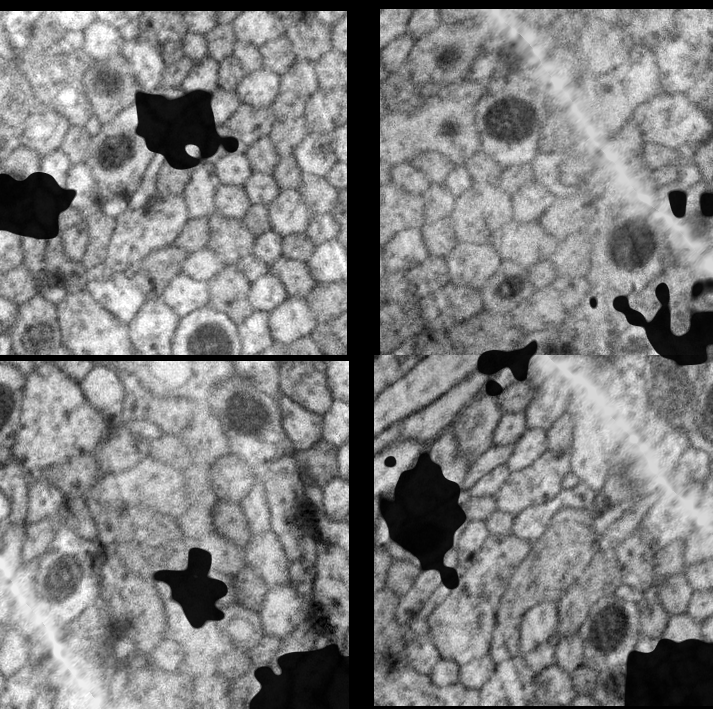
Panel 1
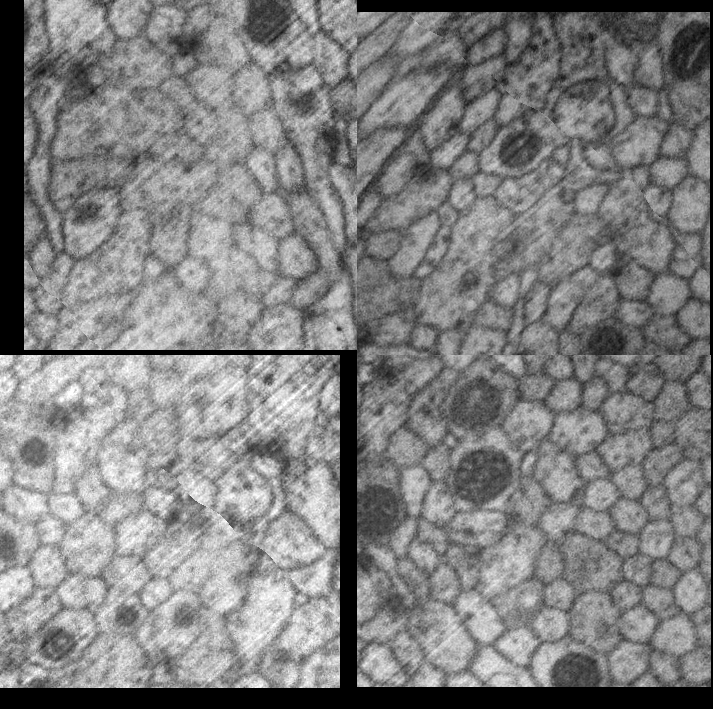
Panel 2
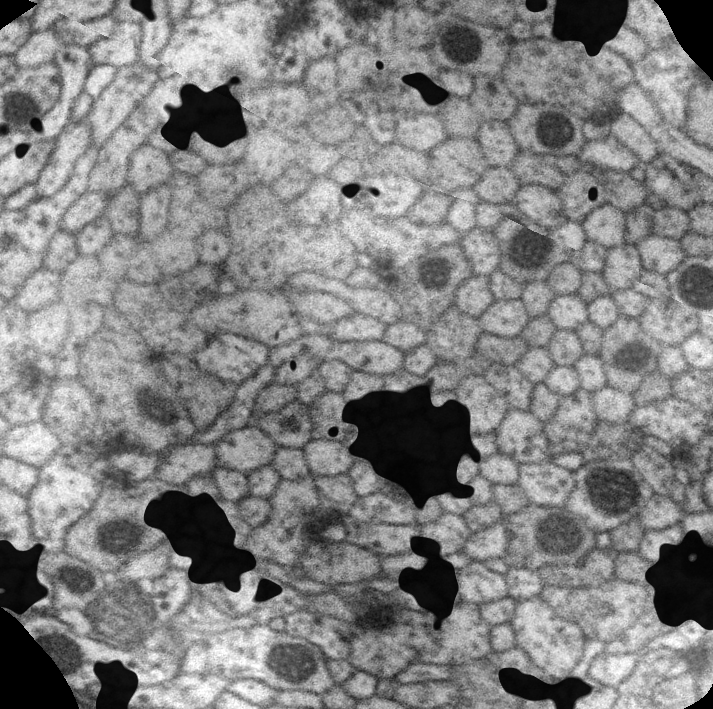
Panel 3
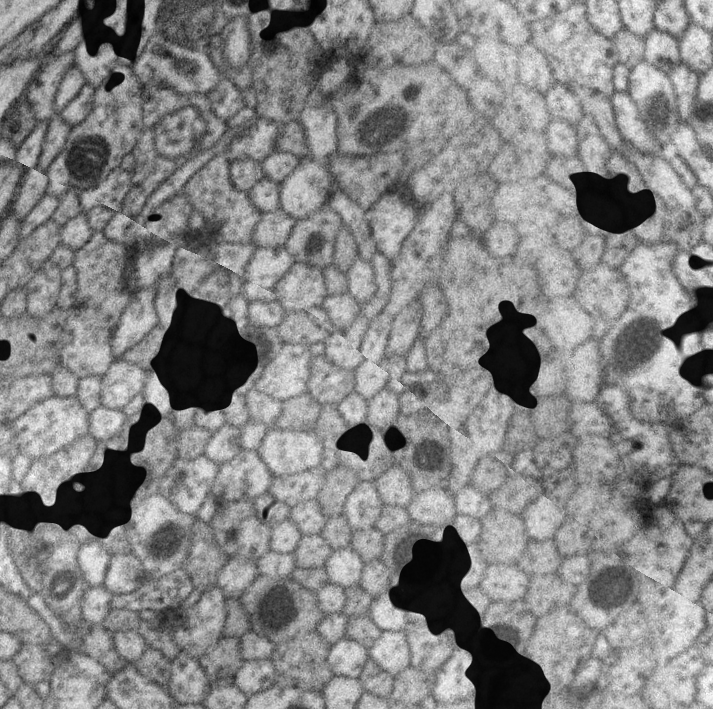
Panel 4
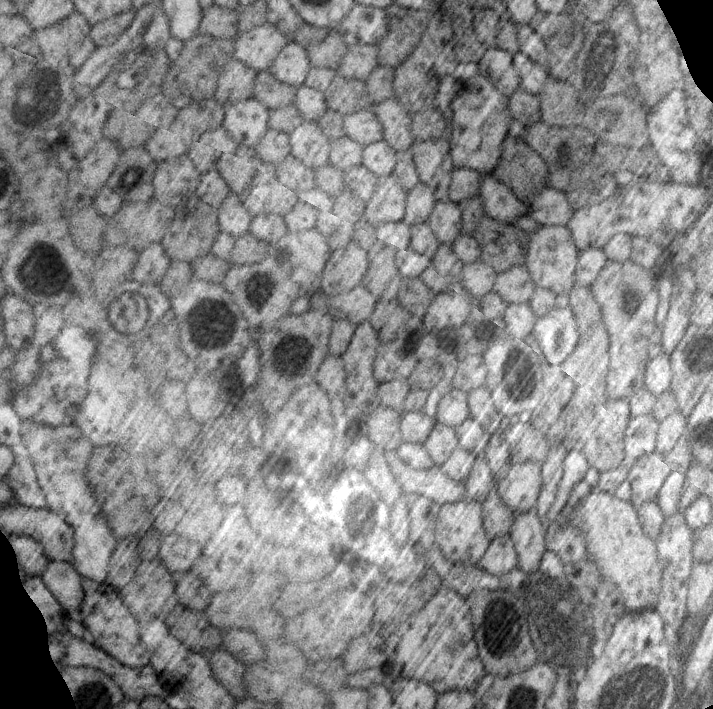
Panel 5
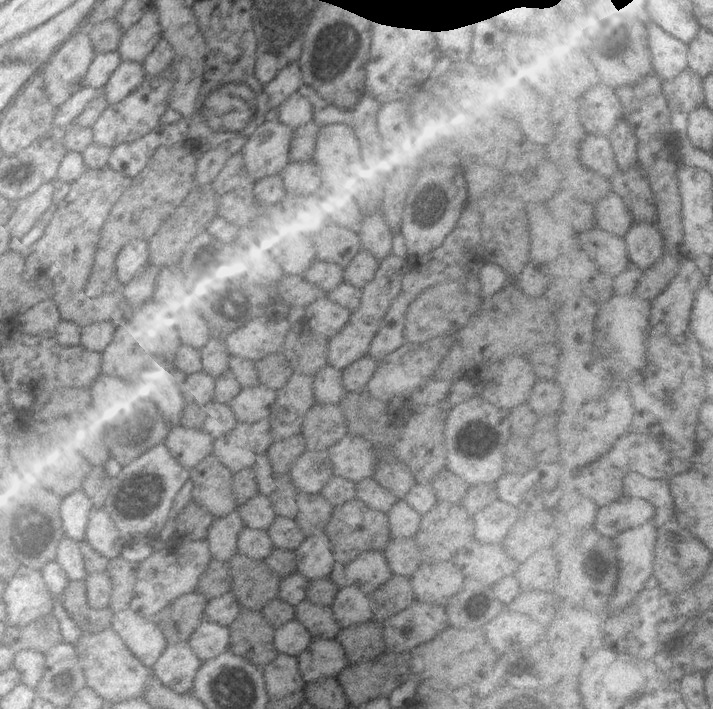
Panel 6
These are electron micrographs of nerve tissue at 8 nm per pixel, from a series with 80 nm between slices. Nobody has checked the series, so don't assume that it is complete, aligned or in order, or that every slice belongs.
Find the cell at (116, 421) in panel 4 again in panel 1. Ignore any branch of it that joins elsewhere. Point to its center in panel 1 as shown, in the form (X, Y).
(102, 41)

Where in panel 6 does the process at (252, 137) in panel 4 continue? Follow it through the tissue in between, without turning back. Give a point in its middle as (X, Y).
(267, 152)

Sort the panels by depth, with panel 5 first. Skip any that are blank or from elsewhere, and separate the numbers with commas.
5, 1, 6, 2, 3, 4

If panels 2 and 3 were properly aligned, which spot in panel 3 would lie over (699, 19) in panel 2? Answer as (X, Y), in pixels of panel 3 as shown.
(93, 544)

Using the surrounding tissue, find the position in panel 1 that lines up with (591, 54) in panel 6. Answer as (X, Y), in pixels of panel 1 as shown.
(228, 430)

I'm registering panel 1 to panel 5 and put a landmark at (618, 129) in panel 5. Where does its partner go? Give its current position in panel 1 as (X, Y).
(10, 83)

